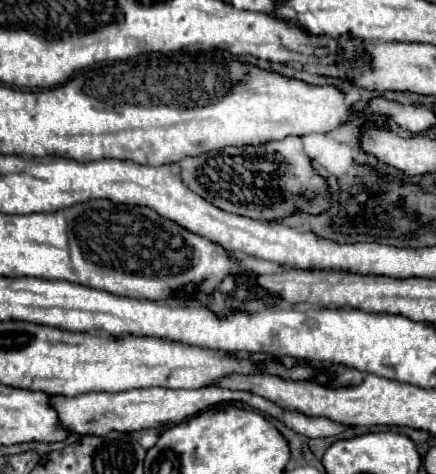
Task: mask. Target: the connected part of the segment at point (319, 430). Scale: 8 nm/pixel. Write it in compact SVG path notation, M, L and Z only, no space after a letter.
M147 387L147 389L129 389L129 391L121 391L121 393L95 393L93 391L93 393L83 393L77 397L51 395L51 407L57 411L57 421L67 433L97 435L97 437L103 437L109 431L131 433L131 431L141 431L141 429L149 429L149 427L169 429L177 423L185 421L187 417L193 417L213 405L231 403L231 401L245 401L245 403L253 405L255 409L281 419L283 423L287 423L287 427L291 427L293 431L307 435L307 437L331 437L331 435L339 435L341 431L345 431L343 425L337 425L329 419L323 419L323 417L311 419L311 417L305 417L299 413L283 411L259 395L251 395L245 391L229 391L229 389L219 389L219 387L201 387L201 389L193 389L193 391Z

